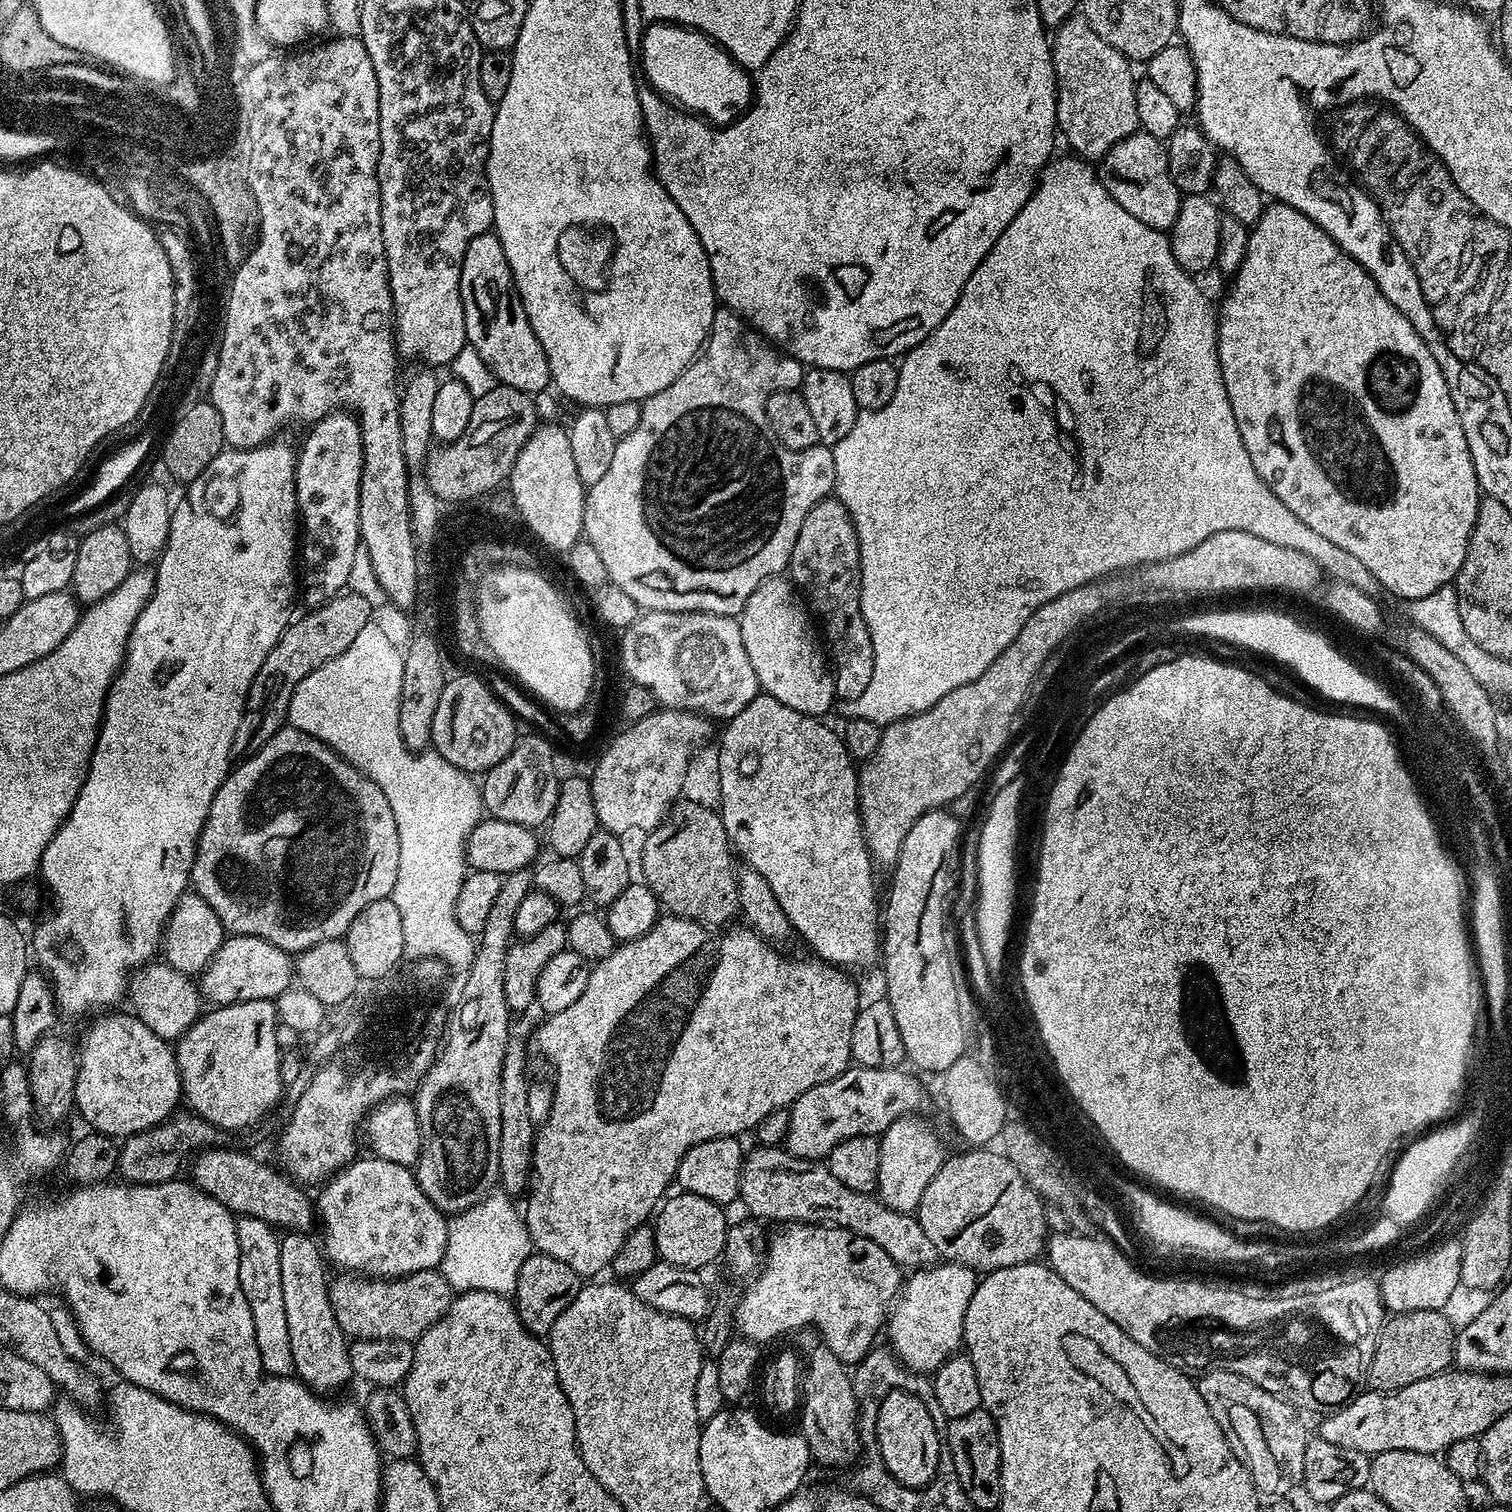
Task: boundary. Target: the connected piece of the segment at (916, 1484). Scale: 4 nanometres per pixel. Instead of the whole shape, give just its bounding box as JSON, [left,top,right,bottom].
[874,1389,942,1489]

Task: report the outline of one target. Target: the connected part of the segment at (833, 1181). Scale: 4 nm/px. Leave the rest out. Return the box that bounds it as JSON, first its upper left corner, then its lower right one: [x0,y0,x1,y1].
[738,1146,938,1270]

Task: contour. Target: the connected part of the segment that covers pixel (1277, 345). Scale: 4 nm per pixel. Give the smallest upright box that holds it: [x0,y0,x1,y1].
[1218,203,1482,602]

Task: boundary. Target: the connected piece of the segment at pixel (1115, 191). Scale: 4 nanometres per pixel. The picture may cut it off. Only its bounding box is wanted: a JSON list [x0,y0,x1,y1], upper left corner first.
[1098,130,1182,229]

